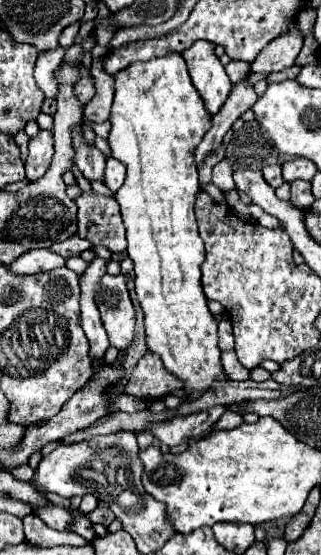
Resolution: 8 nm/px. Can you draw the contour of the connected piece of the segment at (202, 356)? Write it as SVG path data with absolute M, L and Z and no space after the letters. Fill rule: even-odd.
M179 53L115 73L115 101L109 117L113 127L107 141L113 157L127 167L127 179L115 197L127 227L127 253L135 263L135 291L145 313L145 331L149 331L147 347L161 357L171 375L183 381L185 401L199 399L215 379L229 379L221 365L217 319L207 309L201 289L205 247L193 211L199 193L193 151L209 131L211 119Z

